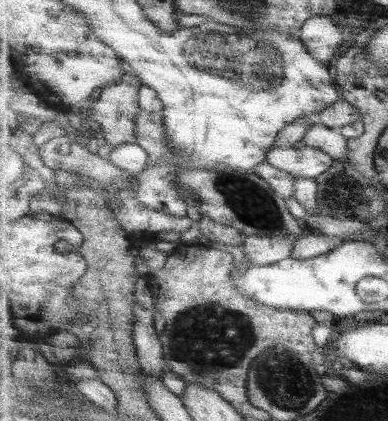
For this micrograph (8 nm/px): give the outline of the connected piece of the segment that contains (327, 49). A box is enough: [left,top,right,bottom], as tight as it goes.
[298,16,344,62]

